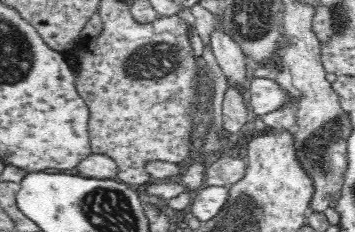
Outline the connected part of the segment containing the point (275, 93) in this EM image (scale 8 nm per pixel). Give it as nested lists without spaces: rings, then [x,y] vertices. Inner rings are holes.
[[[254,78],[250,81],[250,107],[256,115],[272,113],[276,107],[282,107],[291,99],[286,96],[280,85],[272,79]]]

